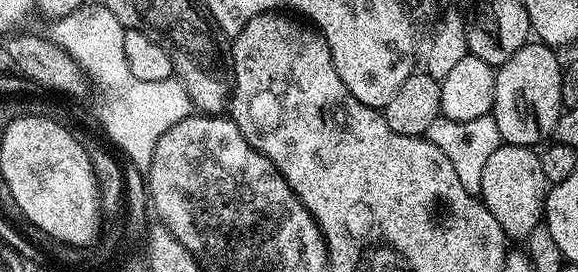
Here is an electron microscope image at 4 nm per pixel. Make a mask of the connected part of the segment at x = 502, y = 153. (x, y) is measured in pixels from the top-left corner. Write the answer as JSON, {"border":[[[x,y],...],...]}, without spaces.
{"border":[[[502,143],[488,158],[482,170],[478,198],[497,217],[497,225],[507,234],[508,240],[526,240],[533,229],[545,219],[549,184],[541,169],[539,154],[534,148]]]}

